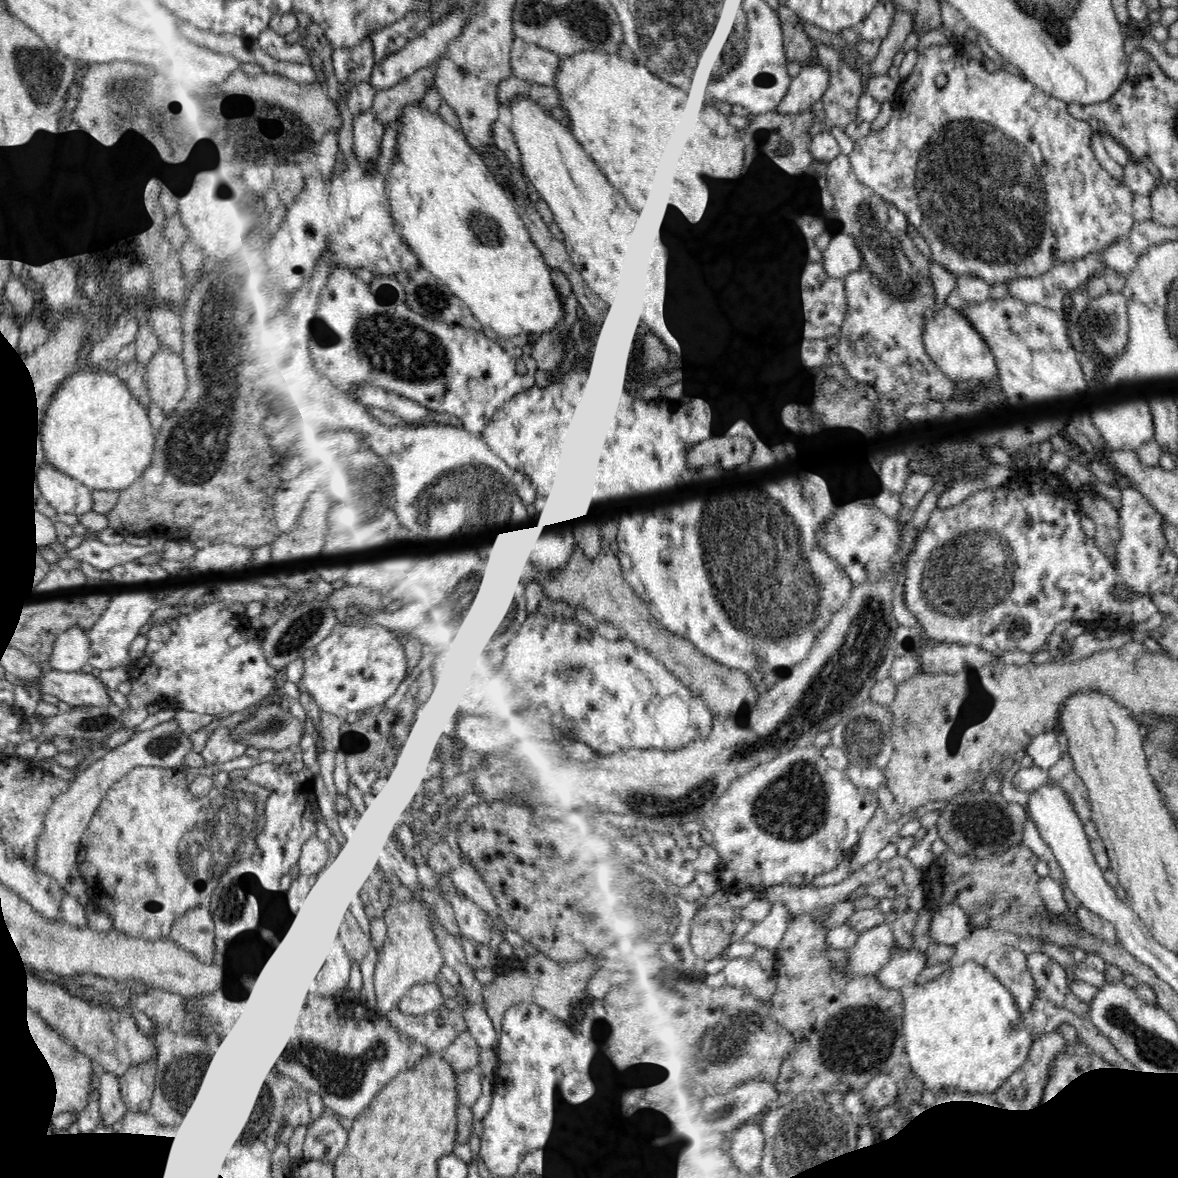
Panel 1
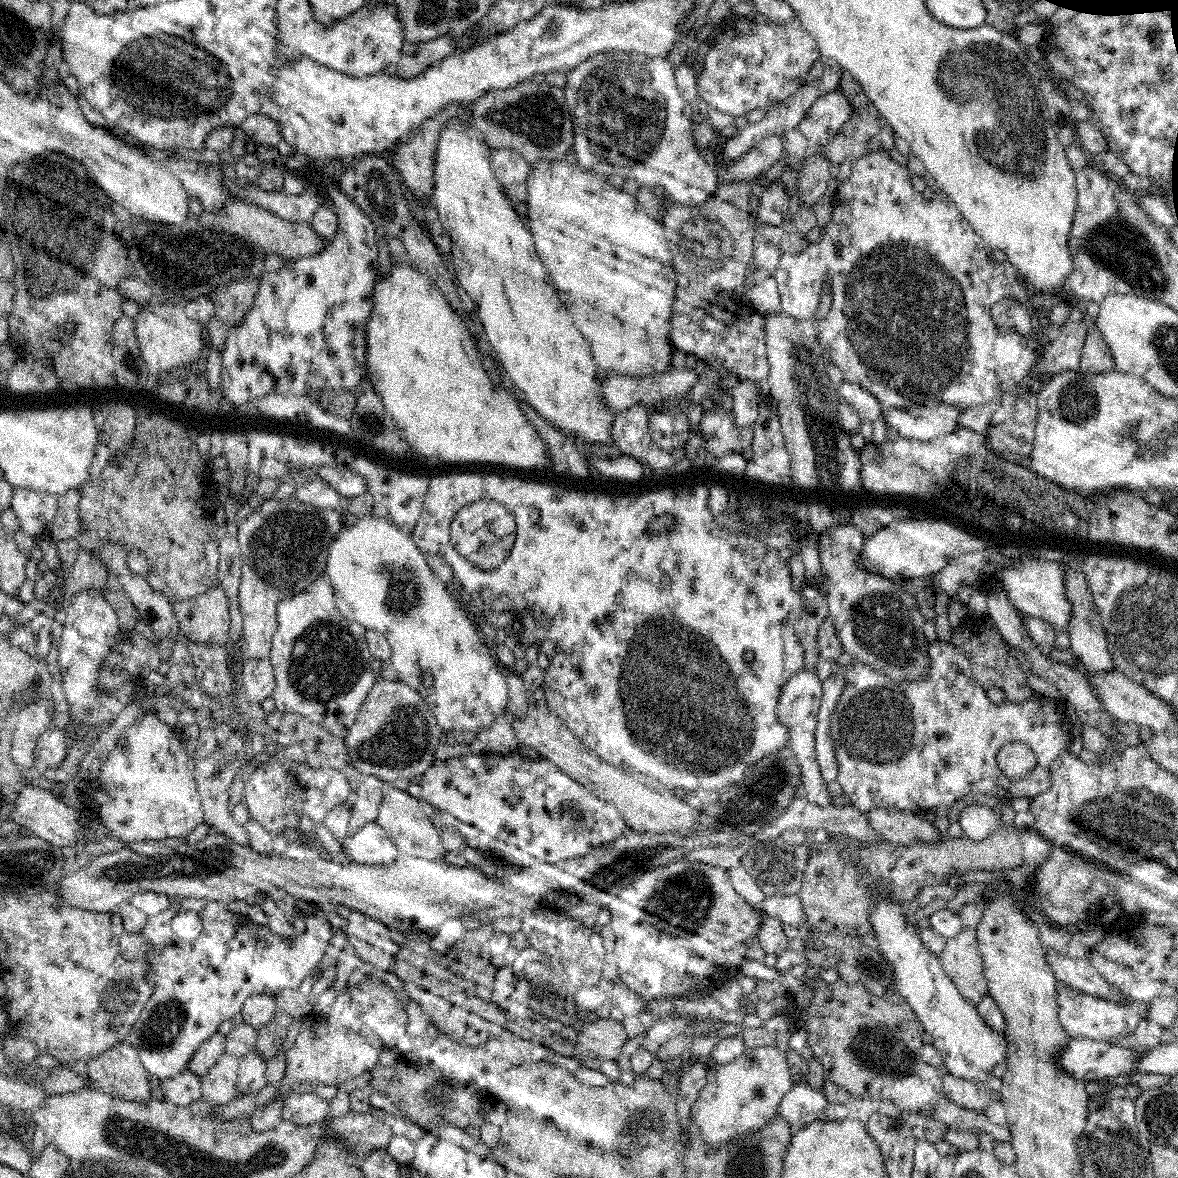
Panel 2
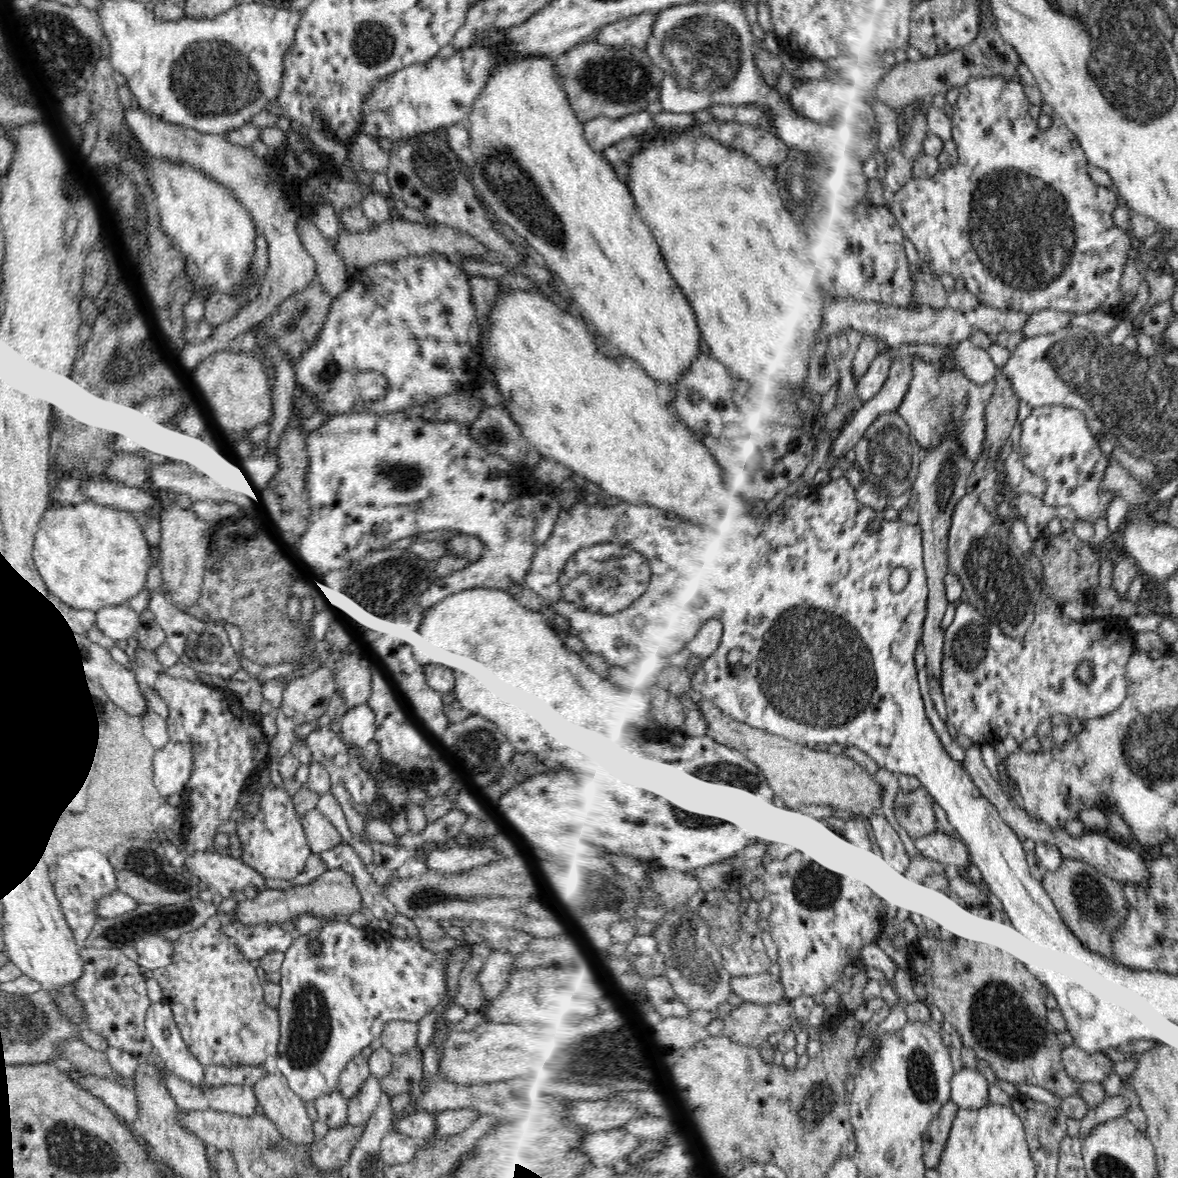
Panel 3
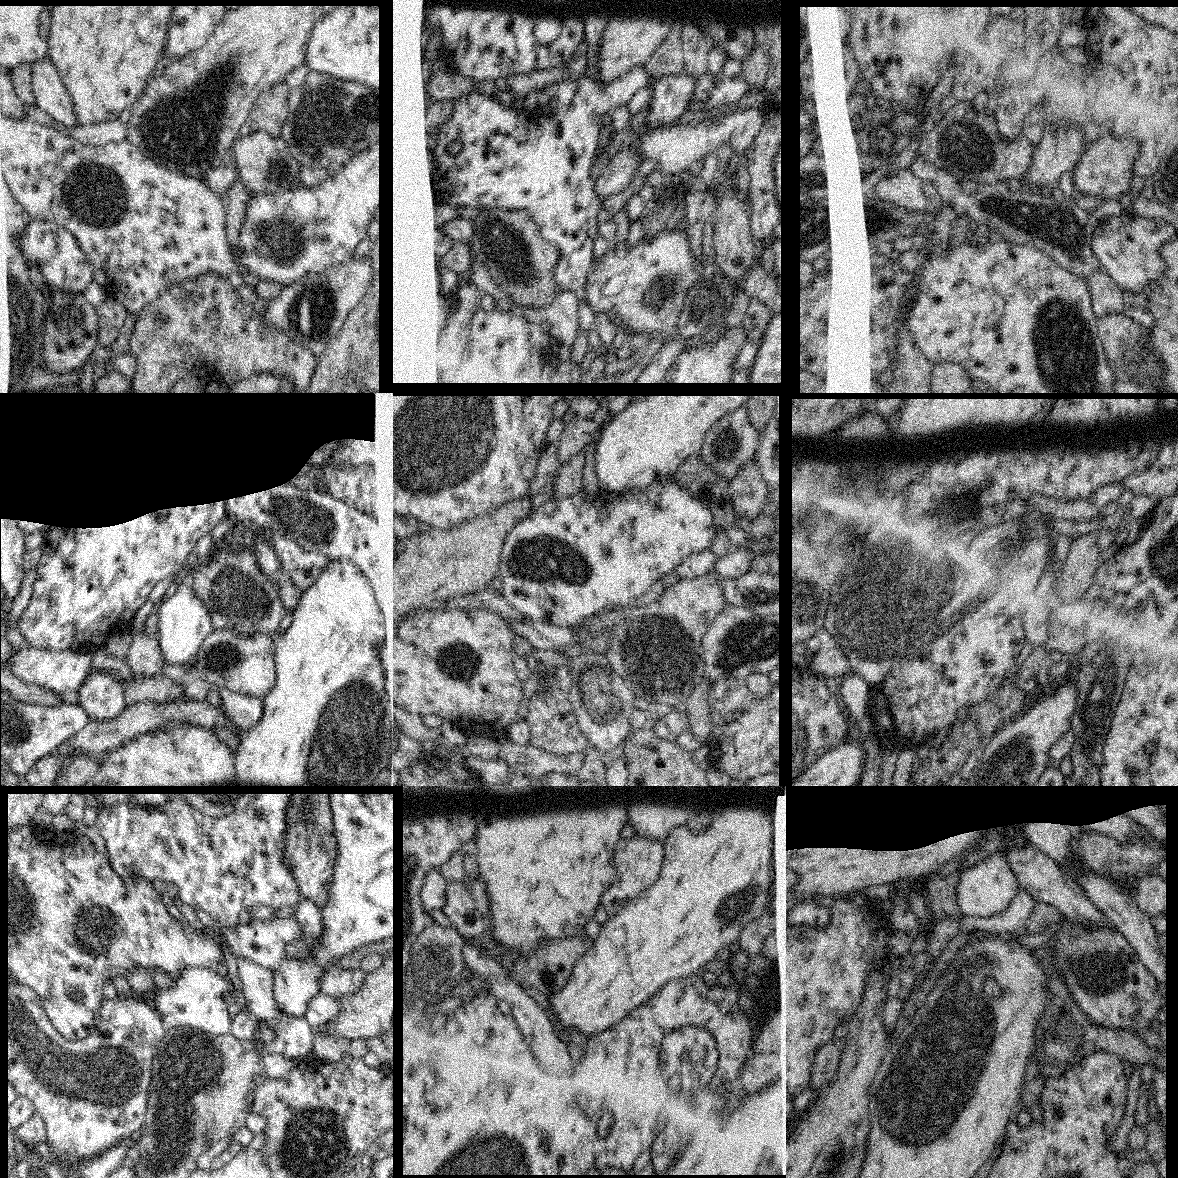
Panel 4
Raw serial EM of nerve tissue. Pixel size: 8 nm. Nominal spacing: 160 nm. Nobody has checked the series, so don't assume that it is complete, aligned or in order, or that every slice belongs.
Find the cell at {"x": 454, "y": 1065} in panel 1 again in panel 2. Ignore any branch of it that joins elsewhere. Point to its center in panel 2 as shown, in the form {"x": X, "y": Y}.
{"x": 382, "y": 1171}

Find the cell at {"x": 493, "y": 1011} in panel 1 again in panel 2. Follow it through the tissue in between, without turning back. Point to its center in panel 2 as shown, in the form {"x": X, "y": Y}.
{"x": 448, "y": 1082}

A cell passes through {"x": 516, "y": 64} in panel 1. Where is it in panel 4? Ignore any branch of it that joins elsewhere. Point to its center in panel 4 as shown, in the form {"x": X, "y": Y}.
{"x": 244, "y": 711}

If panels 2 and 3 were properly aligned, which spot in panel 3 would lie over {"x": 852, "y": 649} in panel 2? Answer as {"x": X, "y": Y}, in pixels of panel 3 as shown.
{"x": 950, "y": 589}

